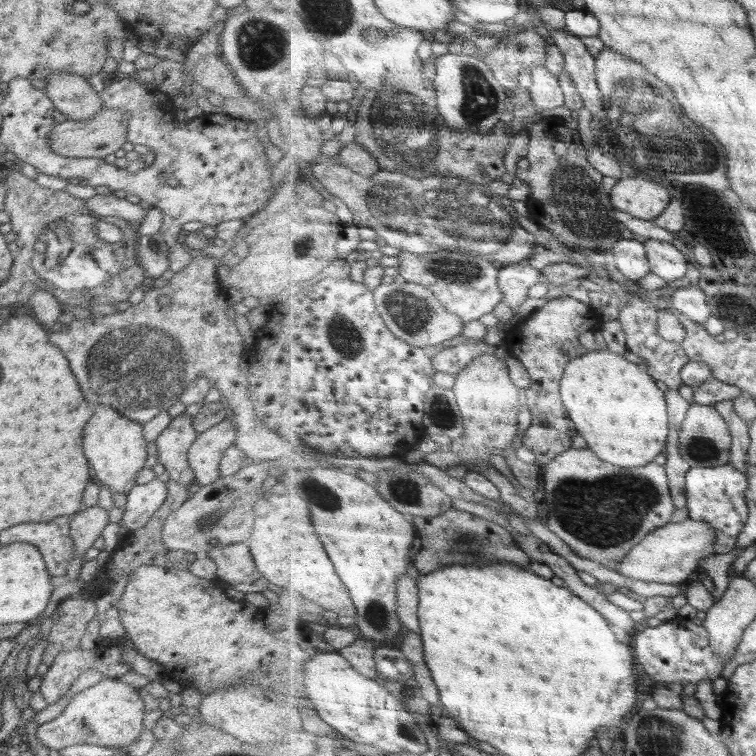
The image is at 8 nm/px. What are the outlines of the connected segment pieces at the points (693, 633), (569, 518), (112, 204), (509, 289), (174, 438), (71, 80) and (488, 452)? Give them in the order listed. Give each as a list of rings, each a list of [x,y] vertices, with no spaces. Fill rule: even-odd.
[[[676,616],[674,620],[657,627],[643,625],[634,632],[631,639],[636,647],[638,660],[659,685],[679,682],[685,686],[724,676],[725,660],[715,652],[708,628],[694,624],[690,619]]]
[[[589,446],[571,448],[545,466],[546,503],[549,506],[547,527],[583,558],[617,570],[617,566],[652,532],[668,527],[677,506],[671,494],[669,473],[665,466],[652,462],[640,468],[620,468],[598,456]]]
[[[95,195],[85,199],[85,205],[89,208],[91,214],[99,219],[109,217],[118,217],[127,220],[130,224],[133,222],[141,223],[144,216],[149,211],[148,207],[133,204],[126,199],[118,198],[116,195]]]
[[[528,262],[514,263],[501,267],[499,284],[505,294],[503,304],[518,306],[530,297],[531,288],[541,283],[543,271]]]
[[[187,414],[171,417],[169,425],[157,436],[158,463],[180,486],[196,488],[195,475],[187,460],[187,452],[197,432],[193,427],[193,417]]]
[[[54,72],[45,80],[45,93],[53,102],[54,108],[66,115],[68,120],[92,120],[104,107],[100,93],[94,91],[88,80],[80,75]]]
[[[494,353],[476,357],[459,372],[452,389],[463,412],[466,430],[462,438],[455,440],[451,451],[464,456],[464,465],[484,461],[492,466],[490,459],[494,455],[508,460],[506,449],[521,441],[518,416],[525,400],[520,397],[520,388],[514,384],[506,361]]]

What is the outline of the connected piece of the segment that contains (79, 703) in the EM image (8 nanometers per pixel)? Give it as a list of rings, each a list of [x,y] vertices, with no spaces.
[[[103,678],[70,698],[60,716],[39,725],[36,738],[44,747],[59,752],[72,744],[127,747],[145,729],[144,713],[145,704],[137,689],[118,679]]]

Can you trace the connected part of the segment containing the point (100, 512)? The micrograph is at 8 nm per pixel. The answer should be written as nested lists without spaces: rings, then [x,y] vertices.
[[[95,505],[72,516],[70,537],[74,541],[75,555],[71,558],[67,568],[66,578],[79,578],[80,569],[84,563],[83,556],[88,548],[92,548],[99,536],[104,536],[105,527],[109,524],[108,511]]]

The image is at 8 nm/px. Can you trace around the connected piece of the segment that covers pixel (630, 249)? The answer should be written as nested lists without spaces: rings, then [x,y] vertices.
[[[632,238],[620,239],[613,248],[613,254],[616,256],[615,274],[620,279],[642,282],[643,278],[653,272],[645,242]]]

